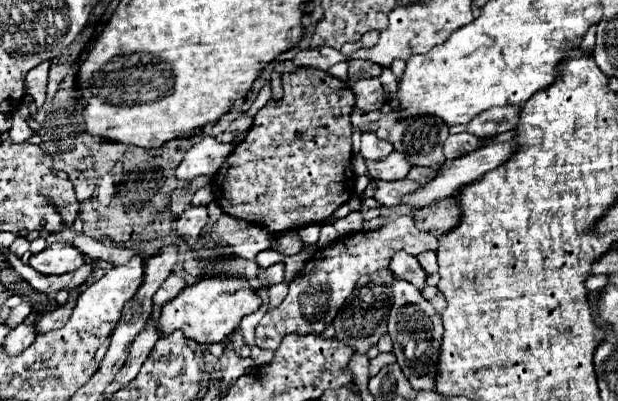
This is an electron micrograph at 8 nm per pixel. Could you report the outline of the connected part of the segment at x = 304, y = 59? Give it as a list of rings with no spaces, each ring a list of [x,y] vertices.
[[[327,46],[299,50],[293,58],[293,62],[297,66],[315,66],[317,70],[329,70],[333,64],[337,64],[341,60],[351,60],[351,58],[341,56],[339,50],[333,50],[333,48],[327,48]]]

